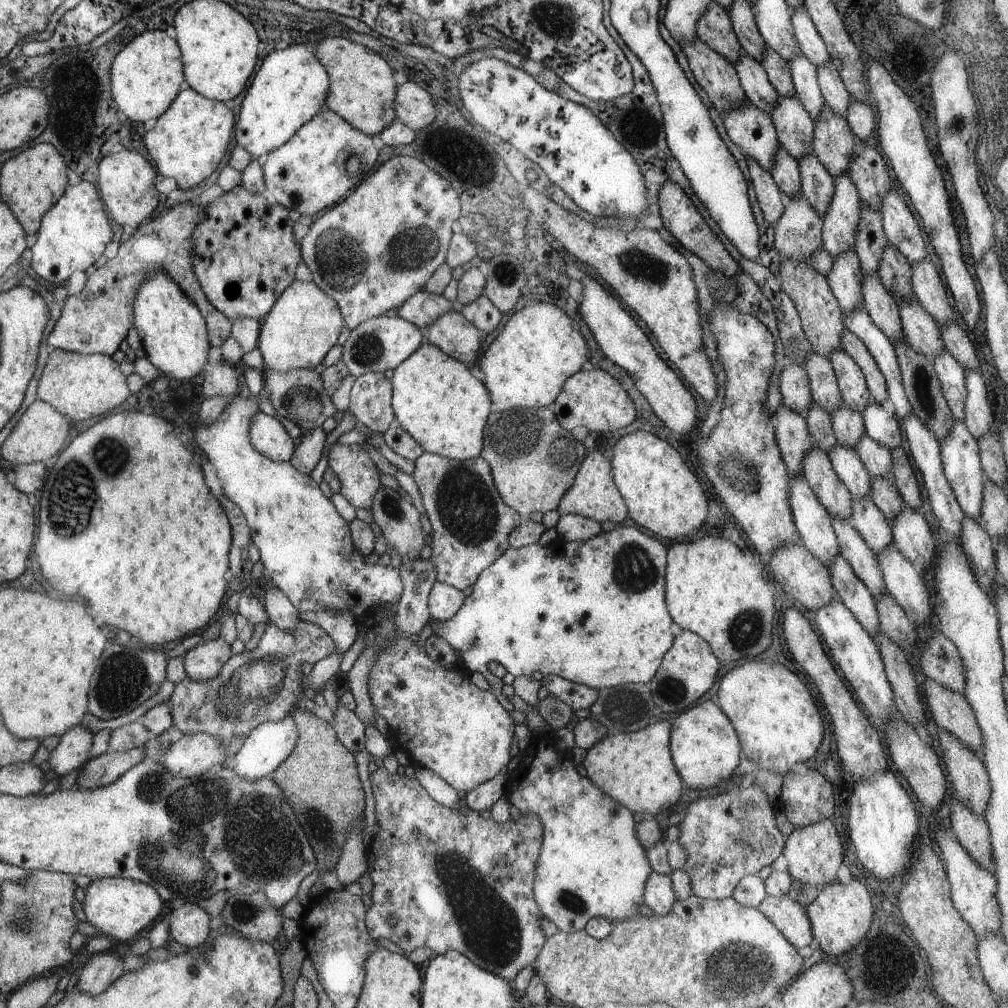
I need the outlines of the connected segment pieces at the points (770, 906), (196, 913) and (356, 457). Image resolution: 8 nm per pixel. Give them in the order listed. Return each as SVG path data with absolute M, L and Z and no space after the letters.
M780 894L778 897L766 896L757 909L776 925L797 950L806 948L812 942L813 934L807 906L790 899L788 894Z
M184 903L170 912L171 938L188 946L189 949L199 947L206 942L210 934L210 914L204 912L198 903Z
M336 443L329 448L328 467L332 468L338 476L341 484L341 495L345 496L352 506L357 509L369 511L374 493L378 490L380 484L381 472L373 463L368 451L363 444L352 443L351 445Z

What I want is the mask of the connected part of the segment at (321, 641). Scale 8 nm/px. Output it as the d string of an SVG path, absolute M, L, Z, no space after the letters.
M300 620L291 631L285 631L270 622L262 633L258 646L236 654L215 679L205 683L186 677L175 686L168 700L174 726L186 735L212 733L219 736L224 744L229 743L232 736L238 735L244 739L259 724L282 720L285 716L292 715L295 709L302 708L303 702L312 692L308 677L308 662L313 663L321 658L326 660L332 653L336 653L336 642L321 626Z

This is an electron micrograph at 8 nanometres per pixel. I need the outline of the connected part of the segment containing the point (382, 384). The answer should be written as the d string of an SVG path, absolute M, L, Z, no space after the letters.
M383 373L359 376L352 385L349 409L372 432L386 432L394 421L391 379Z

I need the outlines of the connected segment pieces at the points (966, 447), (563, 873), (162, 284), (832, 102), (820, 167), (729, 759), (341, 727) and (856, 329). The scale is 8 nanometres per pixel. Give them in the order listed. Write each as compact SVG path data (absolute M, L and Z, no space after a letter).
M955 421L948 436L940 443L943 471L954 491L960 508L968 519L979 522L983 503L985 477L977 440L963 422Z
M553 731L545 733L533 733L531 743L528 745L524 753L521 754L521 762L518 768L514 772L507 773L507 792L506 797L509 799L511 804L514 804L516 808L527 810L532 812L534 815L539 816L543 826L543 839L541 842L541 853L536 867L536 880L534 881L533 891L535 894L536 902L539 904L540 910L543 912L543 916L551 920L560 931L572 934L578 931L582 931L586 926L586 923L594 917L602 917L609 920L611 923L616 924L618 921L623 921L633 916L640 915L638 908L644 904L644 889L648 877L651 872L657 872L661 875L670 876L673 868L667 859L667 842L660 841L656 843L651 849L647 851L640 844L636 834L636 823L634 823L634 815L631 810L628 810L625 806L618 804L615 800L610 800L608 795L605 795L600 788L587 776L581 776L577 767L573 763L572 755L570 752L558 750L556 748L555 734Z
M162 271L149 272L140 286L134 304L134 330L142 339L145 357L164 377L180 382L192 382L208 364L211 339L202 310L186 295L179 284Z
M831 62L817 68L817 79L825 104L838 116L845 117L853 98L849 95L843 80Z
M813 154L799 160L799 169L801 194L822 218L835 193L835 178Z
M706 701L671 718L671 757L686 788L708 790L737 775L741 744L731 720L712 701Z
M338 702L338 708L333 714L334 730L340 742L350 752L358 752L364 749L366 736L364 735L364 723L358 718L354 711L348 710L343 704Z
M864 308L856 309L852 314L844 315L845 328L853 332L868 349L884 375L887 398L895 406L896 418L905 421L913 414L912 407L901 381L901 370L895 353L895 344L872 322Z

